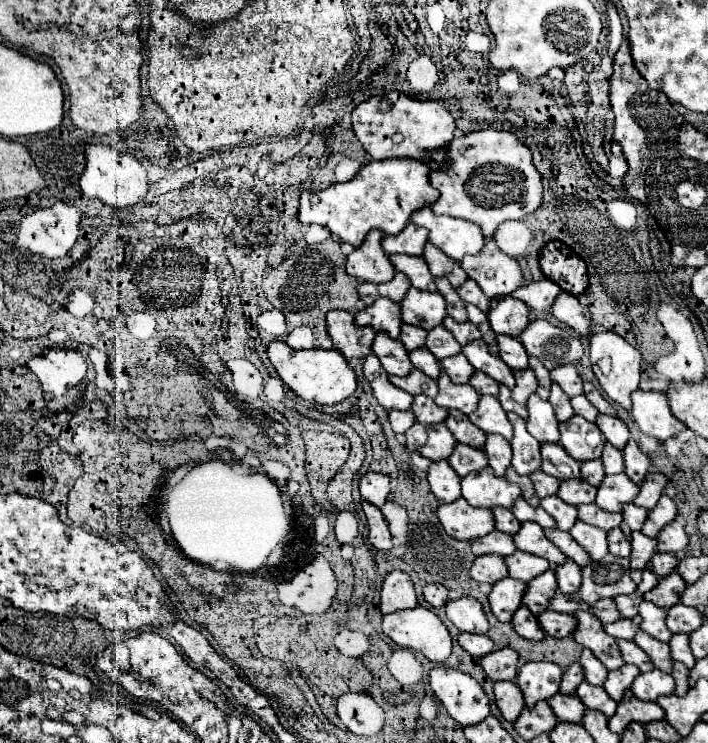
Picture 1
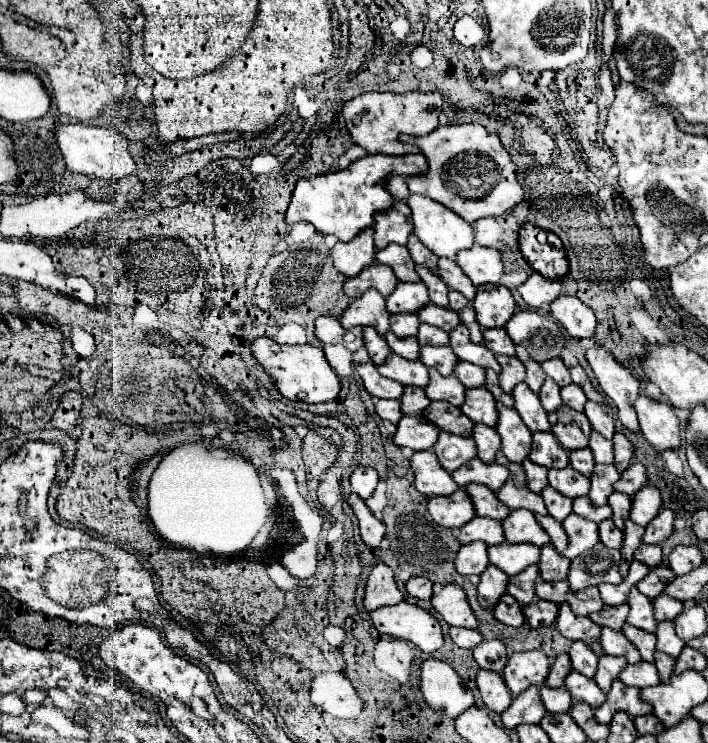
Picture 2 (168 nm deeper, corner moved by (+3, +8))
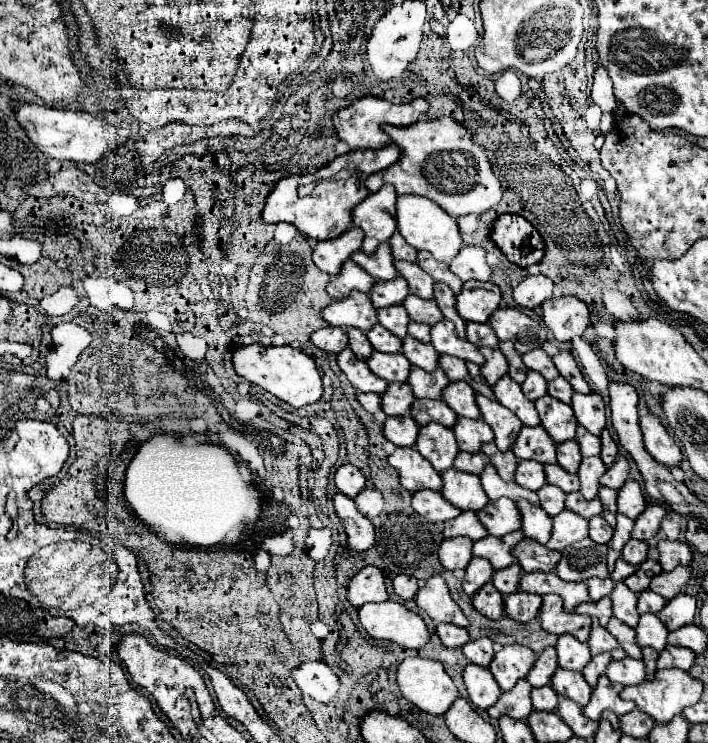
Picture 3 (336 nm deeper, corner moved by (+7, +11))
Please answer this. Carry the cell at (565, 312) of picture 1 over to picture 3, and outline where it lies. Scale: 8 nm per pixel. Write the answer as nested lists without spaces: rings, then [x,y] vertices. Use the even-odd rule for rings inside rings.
[[[560,296],[560,298],[550,298],[542,304],[542,322],[552,330],[554,338],[558,342],[570,342],[574,336],[582,336],[586,326],[590,324],[590,312],[588,306],[574,298],[574,296]]]

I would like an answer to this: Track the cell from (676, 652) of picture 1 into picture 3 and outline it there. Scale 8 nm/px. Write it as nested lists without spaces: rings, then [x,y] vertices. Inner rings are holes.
[[[642,614],[640,622],[636,626],[636,644],[640,648],[650,646],[656,652],[662,652],[666,646],[666,636],[668,630],[664,624],[660,624],[660,618],[656,614]]]

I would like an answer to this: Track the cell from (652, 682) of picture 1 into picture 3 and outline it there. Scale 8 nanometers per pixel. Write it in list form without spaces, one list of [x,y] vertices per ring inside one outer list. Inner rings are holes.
[[[630,658],[612,660],[606,668],[606,676],[608,676],[610,682],[622,684],[622,686],[642,684],[646,680],[644,662],[642,660],[630,660]]]

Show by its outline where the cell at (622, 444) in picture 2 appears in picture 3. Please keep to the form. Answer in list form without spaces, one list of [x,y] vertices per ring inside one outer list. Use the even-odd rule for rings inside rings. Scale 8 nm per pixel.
[[[604,428],[604,430],[602,430],[602,434],[600,434],[600,442],[602,442],[602,452],[600,452],[600,458],[602,458],[602,462],[610,468],[610,466],[614,464],[614,460],[616,460],[618,448],[616,448],[614,440],[610,438],[610,432],[608,432],[606,428]]]

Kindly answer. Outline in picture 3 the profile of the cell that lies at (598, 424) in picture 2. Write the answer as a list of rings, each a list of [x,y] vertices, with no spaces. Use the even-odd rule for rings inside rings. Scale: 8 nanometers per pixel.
[[[574,392],[572,396],[572,410],[578,420],[588,432],[600,436],[602,428],[606,426],[606,416],[604,416],[604,400],[600,394],[578,394]]]

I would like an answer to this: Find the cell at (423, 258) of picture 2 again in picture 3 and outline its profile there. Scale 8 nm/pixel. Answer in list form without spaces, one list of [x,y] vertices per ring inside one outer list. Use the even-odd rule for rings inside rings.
[[[394,232],[388,244],[390,244],[390,248],[392,248],[392,256],[394,256],[396,260],[416,262],[416,248],[412,248],[412,246],[400,236],[400,232]]]

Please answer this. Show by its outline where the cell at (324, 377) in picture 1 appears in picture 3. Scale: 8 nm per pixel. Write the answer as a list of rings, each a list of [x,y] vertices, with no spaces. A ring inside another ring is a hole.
[[[260,344],[242,346],[234,352],[232,362],[238,376],[246,378],[252,384],[258,384],[260,388],[264,388],[266,392],[274,394],[276,398],[294,408],[314,404],[322,396],[322,376],[314,360],[292,346],[260,346]]]

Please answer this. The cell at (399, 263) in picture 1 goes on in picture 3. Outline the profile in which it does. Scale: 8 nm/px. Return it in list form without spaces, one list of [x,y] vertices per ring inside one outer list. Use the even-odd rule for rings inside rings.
[[[380,244],[374,254],[364,254],[364,252],[354,252],[352,262],[356,262],[362,270],[366,270],[372,278],[376,280],[392,280],[398,272],[394,268],[394,258],[388,252],[388,244]]]

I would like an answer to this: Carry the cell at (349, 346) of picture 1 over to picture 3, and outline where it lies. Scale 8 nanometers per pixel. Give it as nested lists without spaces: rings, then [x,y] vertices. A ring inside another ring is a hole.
[[[324,328],[324,330],[316,330],[312,336],[310,336],[310,342],[320,348],[322,352],[328,352],[328,354],[338,354],[342,352],[344,346],[348,346],[348,336],[342,328]]]

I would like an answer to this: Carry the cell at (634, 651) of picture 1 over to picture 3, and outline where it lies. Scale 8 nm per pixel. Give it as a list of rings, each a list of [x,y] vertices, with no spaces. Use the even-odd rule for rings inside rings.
[[[592,618],[592,630],[590,630],[590,638],[588,638],[588,648],[592,654],[600,654],[600,652],[608,652],[614,660],[622,660],[626,656],[626,652],[620,648],[620,644],[616,644],[616,638],[598,624],[596,618]]]

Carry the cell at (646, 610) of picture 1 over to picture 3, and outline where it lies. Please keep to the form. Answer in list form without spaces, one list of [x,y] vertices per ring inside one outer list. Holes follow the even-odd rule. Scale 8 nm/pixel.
[[[618,582],[610,594],[612,598],[612,612],[616,618],[620,618],[630,628],[636,628],[640,614],[636,612],[636,594],[626,588],[624,582]]]

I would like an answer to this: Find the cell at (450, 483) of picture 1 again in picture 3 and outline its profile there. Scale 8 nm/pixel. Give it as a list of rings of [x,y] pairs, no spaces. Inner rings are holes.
[[[396,448],[394,454],[390,454],[388,464],[398,470],[400,484],[408,492],[416,492],[422,488],[440,492],[440,472],[436,472],[426,460],[416,452],[416,448]]]

